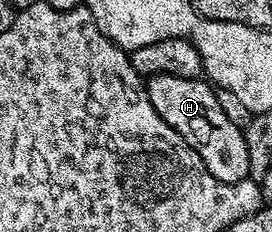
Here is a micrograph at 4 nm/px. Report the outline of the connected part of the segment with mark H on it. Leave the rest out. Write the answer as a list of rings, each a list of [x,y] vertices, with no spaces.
[[[152,74],[145,79],[144,93],[152,108],[178,133],[179,138],[198,155],[202,167],[220,182],[245,182],[250,178],[250,161],[245,133],[224,116],[215,87],[198,78],[177,78]]]

